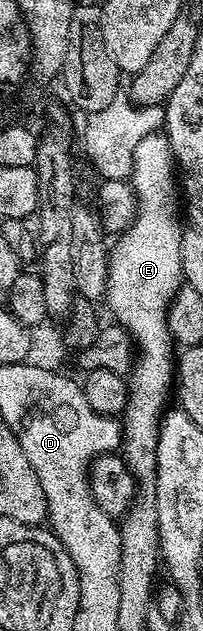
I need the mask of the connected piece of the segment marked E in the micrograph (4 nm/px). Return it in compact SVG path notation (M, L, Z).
M157 131L143 138L133 151L133 167L130 176L132 189L136 193L136 218L132 224L115 238L108 254L108 291L106 302L115 320L131 335L135 342L135 357L130 374L129 397L122 415L121 448L128 470L135 475L137 482L146 487L153 486L156 475L156 449L160 422L166 397L174 389L174 342L168 329L168 306L172 294L178 292L182 284L182 197L178 192L178 170L172 156L172 148L167 136Z

